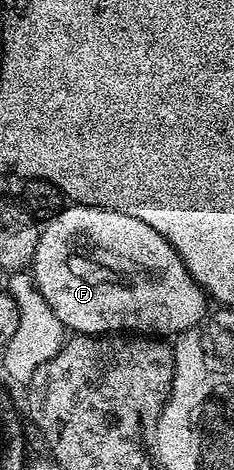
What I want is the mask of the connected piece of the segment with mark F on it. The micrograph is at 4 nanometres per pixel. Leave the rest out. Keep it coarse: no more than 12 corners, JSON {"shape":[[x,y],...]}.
{"shape":[[74,202],[29,271],[64,329],[177,338],[209,297],[141,218]]}

